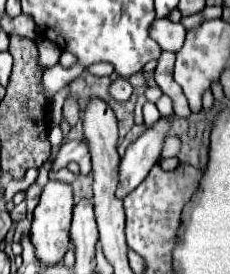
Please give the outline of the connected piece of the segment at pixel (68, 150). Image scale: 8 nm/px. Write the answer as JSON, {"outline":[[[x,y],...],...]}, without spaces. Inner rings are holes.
{"outline":[[[86,139],[66,141],[52,159],[52,171],[58,171],[58,169],[66,167],[70,161],[76,161],[80,165],[82,175],[90,173],[90,149],[88,149]]]}

